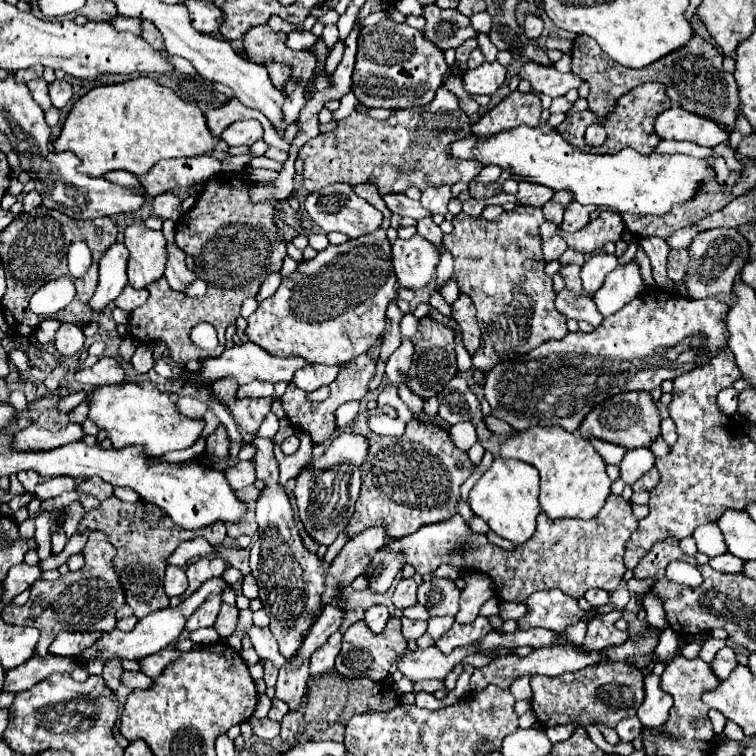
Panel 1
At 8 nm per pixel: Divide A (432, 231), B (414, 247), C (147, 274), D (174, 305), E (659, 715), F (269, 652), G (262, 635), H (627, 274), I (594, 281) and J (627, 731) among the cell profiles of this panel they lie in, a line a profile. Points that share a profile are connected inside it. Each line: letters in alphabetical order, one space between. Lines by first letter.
A
B
C
D
E
F G
H
I
J

